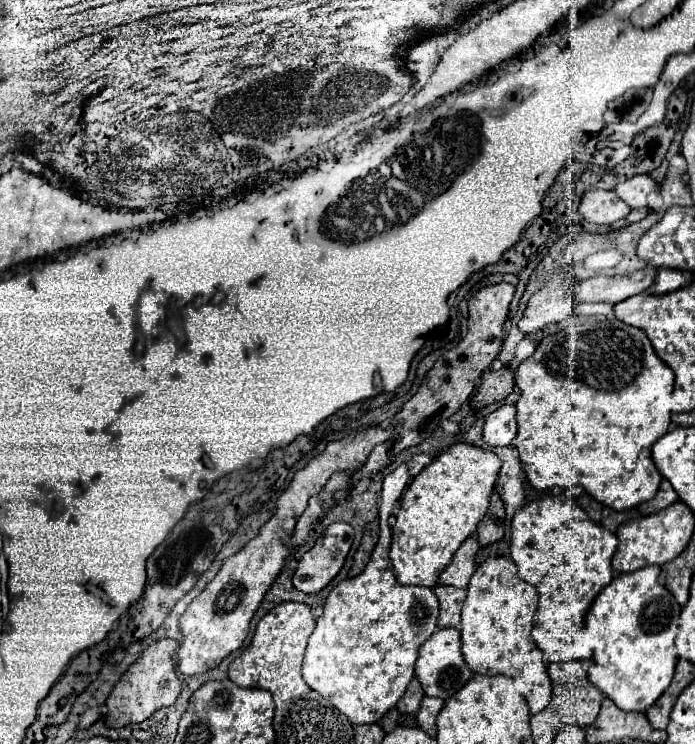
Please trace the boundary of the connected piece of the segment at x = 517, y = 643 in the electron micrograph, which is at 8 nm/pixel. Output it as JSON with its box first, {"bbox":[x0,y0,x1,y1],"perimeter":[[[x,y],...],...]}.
{"bbox":[460,533,550,701],"perimeter":[[[512,533],[510,541],[509,555],[488,557],[470,579],[460,621],[462,655],[474,673],[520,677],[534,687],[538,685],[538,697],[546,701],[550,699],[550,677],[542,653],[530,637],[532,615],[538,609],[538,591],[518,577],[512,563]]]}

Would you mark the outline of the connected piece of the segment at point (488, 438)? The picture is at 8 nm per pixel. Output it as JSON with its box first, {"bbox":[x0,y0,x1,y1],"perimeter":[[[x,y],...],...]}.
{"bbox":[482,405,516,447],"perimeter":[[[502,405],[486,417],[482,427],[482,439],[488,445],[504,447],[516,437],[516,409],[514,405]]]}

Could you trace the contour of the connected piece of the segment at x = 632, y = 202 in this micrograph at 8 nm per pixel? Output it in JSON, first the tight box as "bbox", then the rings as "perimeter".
{"bbox":[614,175,656,209],"perimeter":[[[634,175],[614,187],[616,195],[626,201],[632,209],[648,205],[648,193],[656,189],[656,181],[650,175]]]}

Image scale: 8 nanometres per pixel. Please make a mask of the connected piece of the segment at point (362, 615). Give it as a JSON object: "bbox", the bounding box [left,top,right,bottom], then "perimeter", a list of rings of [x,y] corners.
{"bbox":[302,465,438,725],"perimeter":[[[406,465],[396,467],[392,473],[384,477],[382,485],[382,505],[380,505],[380,539],[378,545],[366,565],[366,569],[354,577],[340,581],[328,595],[324,603],[324,611],[316,621],[316,629],[308,639],[306,657],[302,663],[304,681],[318,691],[328,703],[332,703],[340,713],[344,713],[354,725],[376,723],[388,709],[396,705],[396,701],[404,695],[410,679],[414,677],[414,661],[418,657],[418,647],[436,631],[438,621],[438,597],[430,587],[406,587],[400,585],[390,571],[390,515],[400,499],[404,487],[410,481],[410,473]]]}

